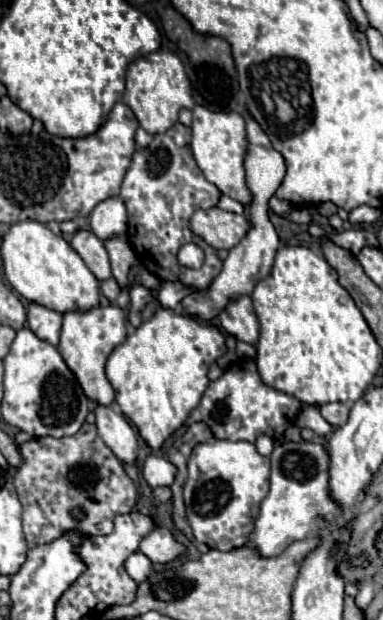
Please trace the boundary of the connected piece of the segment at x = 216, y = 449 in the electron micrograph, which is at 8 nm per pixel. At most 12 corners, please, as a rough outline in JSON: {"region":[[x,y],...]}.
{"region":[[198,444],[184,484],[198,542],[248,544],[270,486],[254,444]]}

